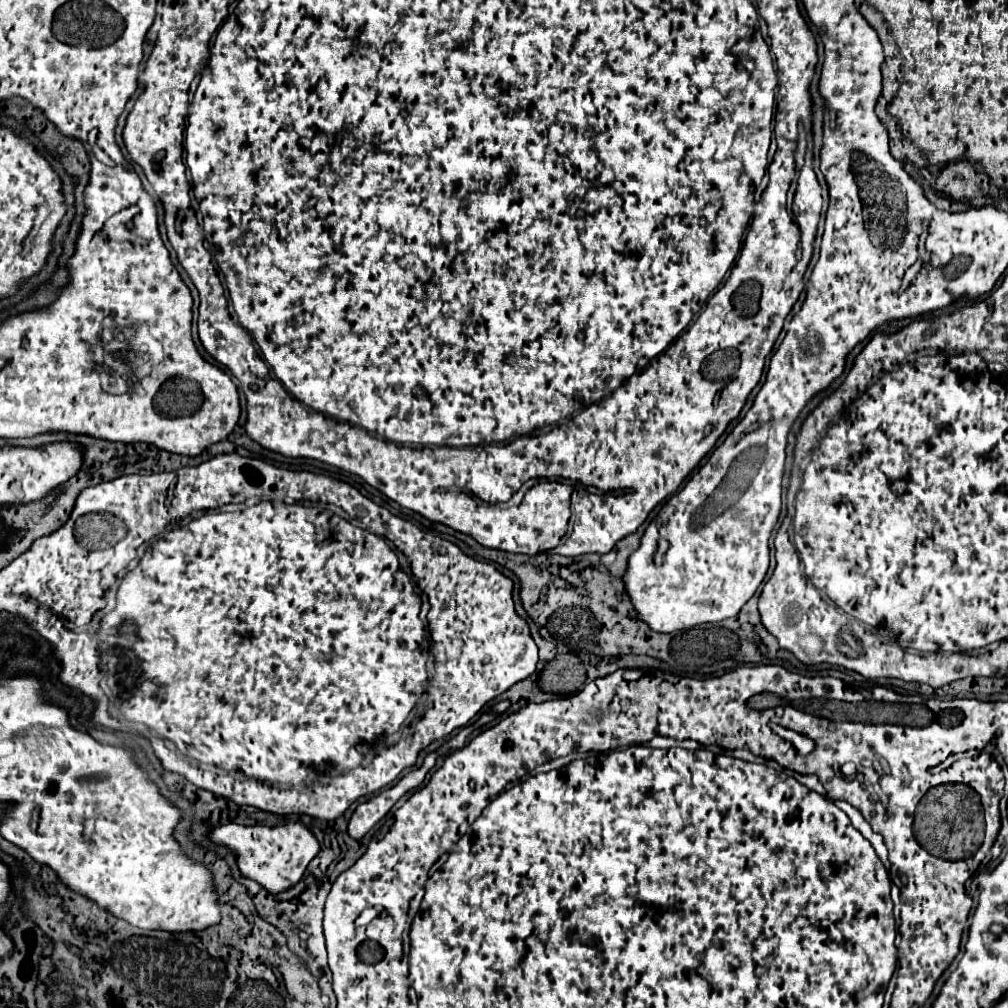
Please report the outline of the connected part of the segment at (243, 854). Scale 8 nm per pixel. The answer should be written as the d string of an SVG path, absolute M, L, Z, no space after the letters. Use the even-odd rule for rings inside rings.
M227 823L227 825L215 827L209 833L209 841L231 849L233 855L237 857L241 877L257 881L271 895L277 895L295 887L303 879L303 873L307 865L311 863L311 859L319 853L317 839L301 823L289 823L289 825L277 825L277 827L265 827L265 825L245 827L237 823Z

